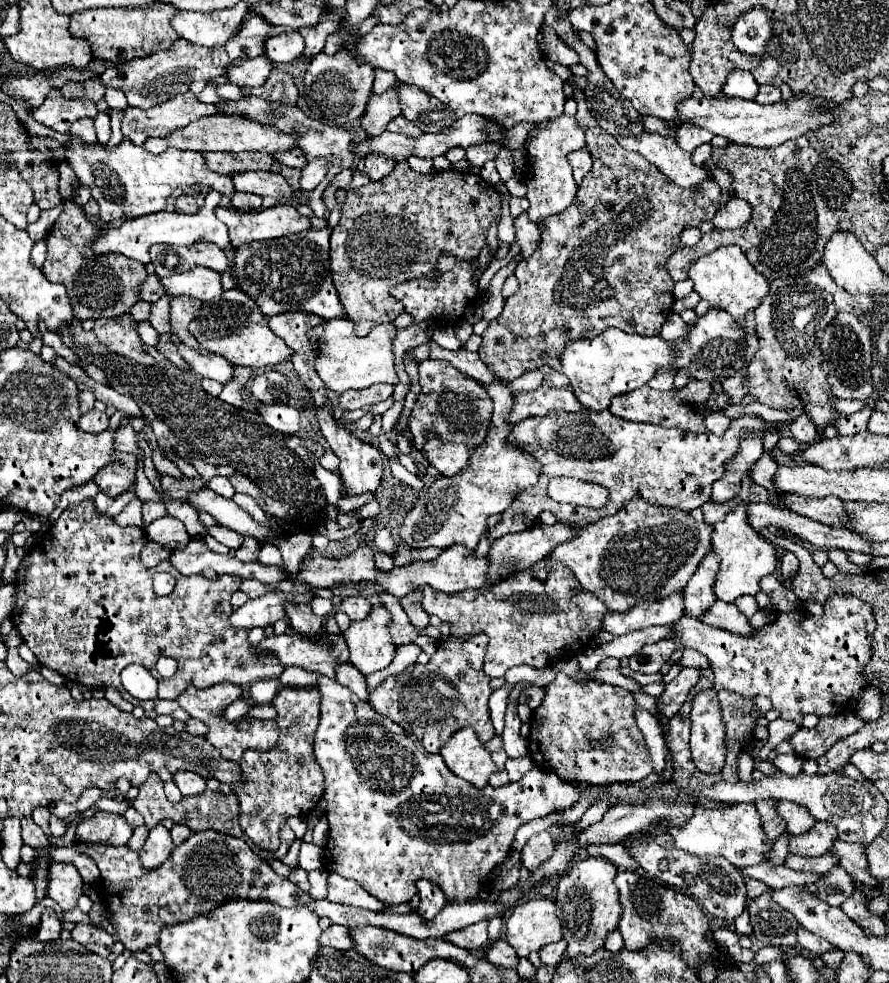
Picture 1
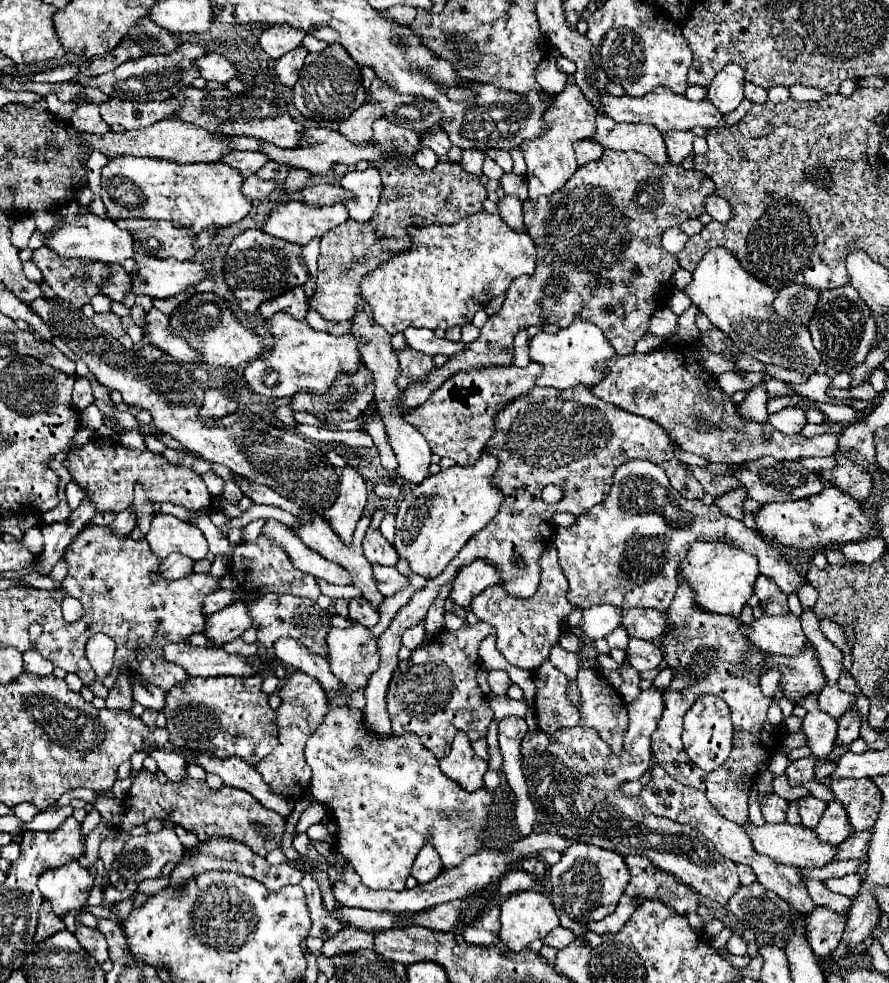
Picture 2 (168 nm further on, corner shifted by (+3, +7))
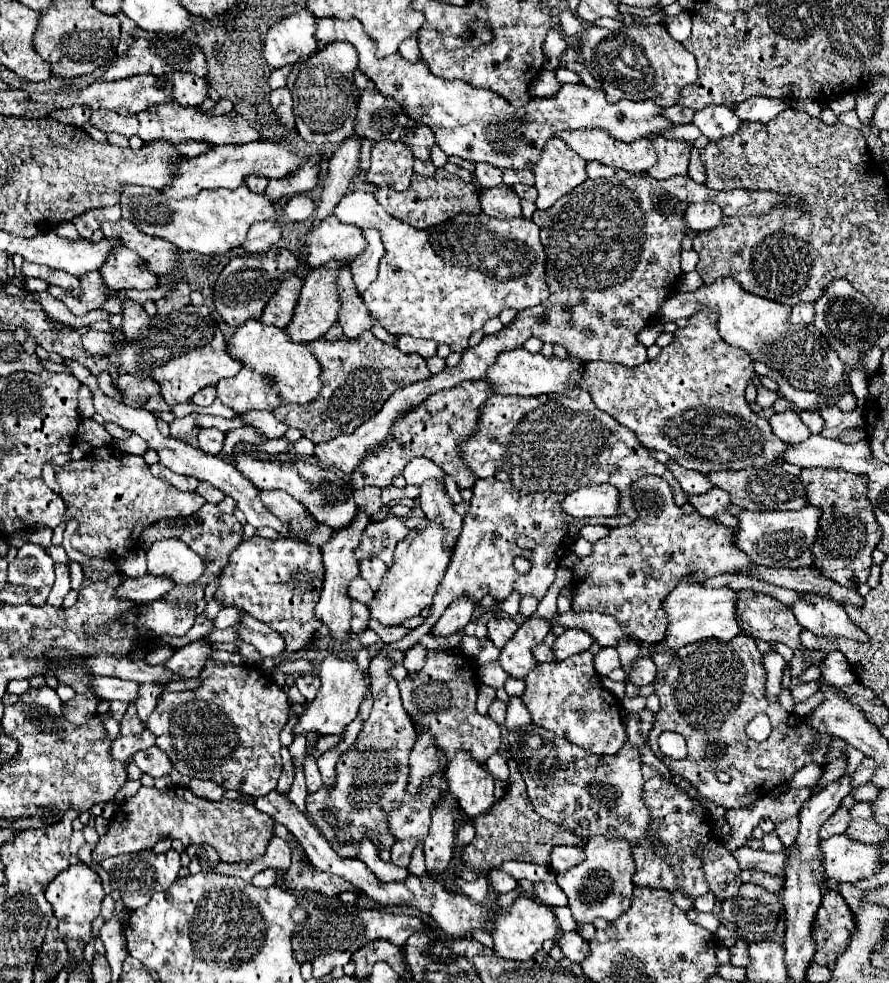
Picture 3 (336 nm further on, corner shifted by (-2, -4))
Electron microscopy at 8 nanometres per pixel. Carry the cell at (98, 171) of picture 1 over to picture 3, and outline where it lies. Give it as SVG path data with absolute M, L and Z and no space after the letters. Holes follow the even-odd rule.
M247 185L239 189L205 189L197 197L185 197L181 201L161 197L151 187L125 187L119 201L123 217L133 219L141 231L153 237L161 237L181 247L183 251L197 251L203 255L225 253L243 243L249 227L255 221L275 221L275 207L265 195L249 191Z

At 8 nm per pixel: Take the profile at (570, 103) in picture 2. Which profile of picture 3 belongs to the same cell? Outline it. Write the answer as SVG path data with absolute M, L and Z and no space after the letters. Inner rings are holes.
M549 139L545 143L541 161L533 167L535 187L539 191L537 209L549 209L559 197L573 191L587 179L587 161L575 151L569 151L561 139Z

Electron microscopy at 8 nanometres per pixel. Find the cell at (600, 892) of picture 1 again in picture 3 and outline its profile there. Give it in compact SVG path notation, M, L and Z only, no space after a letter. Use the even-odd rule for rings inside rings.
M597 835L587 841L585 855L587 857L583 863L563 873L557 873L557 883L569 897L569 909L573 911L577 923L591 923L597 917L613 921L623 911L627 911L631 903L633 873L635 873L631 845L625 839L605 839Z

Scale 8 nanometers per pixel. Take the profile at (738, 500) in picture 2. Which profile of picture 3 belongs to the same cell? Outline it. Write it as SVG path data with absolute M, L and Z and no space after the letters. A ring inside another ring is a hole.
M713 487L701 495L687 495L687 503L693 505L693 509L697 513L701 513L703 517L711 517L715 513L727 511L727 507L731 505L729 495L725 495L725 491L721 491L717 487Z

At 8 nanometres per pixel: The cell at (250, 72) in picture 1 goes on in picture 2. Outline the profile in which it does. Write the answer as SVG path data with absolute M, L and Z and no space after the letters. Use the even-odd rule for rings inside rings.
M208 54L196 60L196 66L202 72L202 78L208 82L222 82L226 84L232 78L238 78L236 66L222 54Z

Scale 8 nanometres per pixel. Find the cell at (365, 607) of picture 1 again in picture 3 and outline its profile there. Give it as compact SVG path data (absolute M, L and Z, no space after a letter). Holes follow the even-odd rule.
M369 623L367 625L369 629L373 629L379 637L381 637L381 641L383 643L395 643L395 641L401 641L411 629L407 629L407 627L403 627L403 625L397 625L397 627L387 627L387 625L381 625L381 623Z

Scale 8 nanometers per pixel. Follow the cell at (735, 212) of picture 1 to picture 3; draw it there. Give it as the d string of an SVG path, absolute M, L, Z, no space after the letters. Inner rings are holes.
M695 203L685 211L685 223L691 231L707 231L713 229L721 221L721 207L715 203Z

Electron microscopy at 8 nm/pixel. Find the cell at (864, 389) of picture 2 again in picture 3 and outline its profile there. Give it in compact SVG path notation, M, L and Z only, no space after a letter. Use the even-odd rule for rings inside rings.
M729 277L717 279L713 285L703 285L695 293L669 295L663 301L659 319L675 321L679 317L691 317L693 313L697 313L697 309L701 309L701 305L719 307L719 335L725 343L747 351L755 361L763 361L781 377L785 377L793 387L819 391L821 387L835 387L843 381L843 363L837 351L831 349L831 345L815 325L794 325L789 321L789 307L761 299L757 295L749 295L741 287L737 287L737 281Z

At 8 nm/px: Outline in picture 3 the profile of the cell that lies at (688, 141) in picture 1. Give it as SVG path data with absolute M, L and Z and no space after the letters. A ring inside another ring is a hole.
M663 137L653 141L653 151L657 153L657 163L647 171L655 179L669 179L673 175L685 175L689 165L689 143L687 141L667 141Z

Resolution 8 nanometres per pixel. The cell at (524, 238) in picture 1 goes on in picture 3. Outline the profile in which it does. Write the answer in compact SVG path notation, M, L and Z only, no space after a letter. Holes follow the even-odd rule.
M499 185L499 187L491 187L491 189L481 187L479 189L479 203L481 203L481 211L489 217L497 217L497 219L521 217L519 197L507 185Z

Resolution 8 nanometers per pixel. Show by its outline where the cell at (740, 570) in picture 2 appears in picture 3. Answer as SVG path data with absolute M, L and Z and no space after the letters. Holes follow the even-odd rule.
M683 579L663 601L663 609L667 613L667 631L663 641L659 641L655 647L661 649L679 649L689 643L701 641L701 639L721 639L729 641L735 635L741 633L741 627L735 617L735 591L733 589L705 589L701 583L687 583Z

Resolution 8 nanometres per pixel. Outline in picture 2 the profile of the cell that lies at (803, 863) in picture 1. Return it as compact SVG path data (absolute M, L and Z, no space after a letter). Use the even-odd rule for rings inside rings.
M872 830L868 832L852 832L836 850L836 860L856 860L864 858L868 852L868 840L870 840Z

